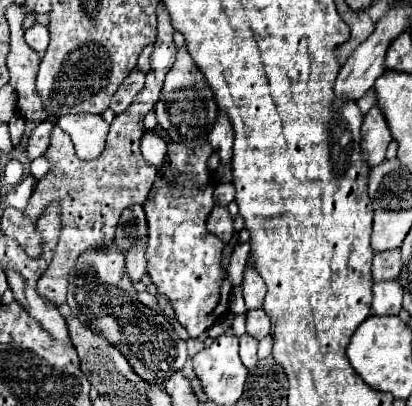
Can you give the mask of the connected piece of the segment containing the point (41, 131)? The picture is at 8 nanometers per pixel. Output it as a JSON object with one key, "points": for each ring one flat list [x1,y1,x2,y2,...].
{"points":[[42,121,34,127,34,131,30,133,28,137,28,143,26,143,26,157,28,161,34,161,36,157,42,157,46,147,48,147,48,141,50,141,50,131,52,131,52,123,50,121]]}

